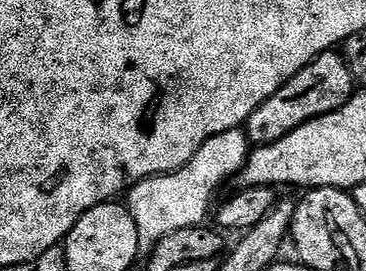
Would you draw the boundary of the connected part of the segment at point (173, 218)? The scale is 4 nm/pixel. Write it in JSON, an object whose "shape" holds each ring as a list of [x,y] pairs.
{"shape":[[[244,127],[235,130],[227,130],[223,134],[215,134],[215,138],[207,138],[207,142],[203,142],[203,146],[199,146],[199,150],[195,150],[195,154],[191,158],[191,162],[187,162],[187,166],[183,166],[174,172],[168,172],[162,176],[152,176],[146,180],[140,180],[139,183],[132,185],[128,189],[127,207],[131,218],[135,218],[135,230],[139,230],[139,246],[141,252],[148,254],[153,251],[153,247],[163,238],[167,238],[167,234],[175,234],[175,230],[187,230],[195,228],[206,223],[205,215],[210,215],[211,209],[214,207],[215,199],[213,195],[228,182],[229,179],[236,177],[244,168],[245,162],[249,157],[251,145],[248,136],[245,135]]]}

